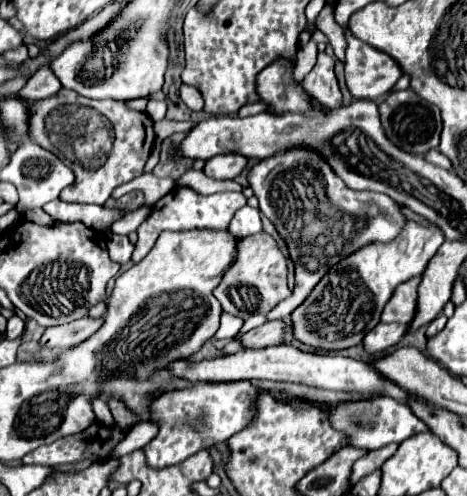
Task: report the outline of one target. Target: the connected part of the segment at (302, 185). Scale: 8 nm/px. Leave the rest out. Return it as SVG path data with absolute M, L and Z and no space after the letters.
M307 145L277 151L267 159L259 159L249 169L247 179L259 199L259 211L285 239L289 257L295 263L293 293L267 313L269 319L289 317L333 265L369 243L393 241L409 223L401 203L383 193L355 191L347 187L325 157Z

